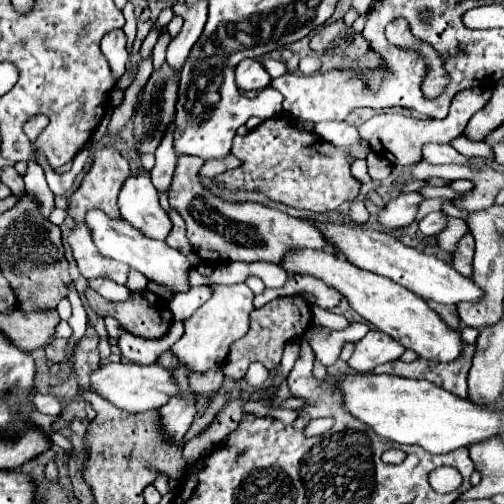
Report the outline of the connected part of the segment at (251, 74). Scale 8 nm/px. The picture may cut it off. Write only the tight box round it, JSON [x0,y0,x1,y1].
[235,60,271,92]

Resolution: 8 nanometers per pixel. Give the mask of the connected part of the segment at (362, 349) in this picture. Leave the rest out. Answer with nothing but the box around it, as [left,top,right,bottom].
[349,332,405,374]

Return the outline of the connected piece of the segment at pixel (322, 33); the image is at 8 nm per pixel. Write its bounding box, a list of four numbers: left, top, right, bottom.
[309,20,345,52]

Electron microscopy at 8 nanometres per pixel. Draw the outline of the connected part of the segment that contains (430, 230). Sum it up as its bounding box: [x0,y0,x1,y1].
[419,212,447,236]

